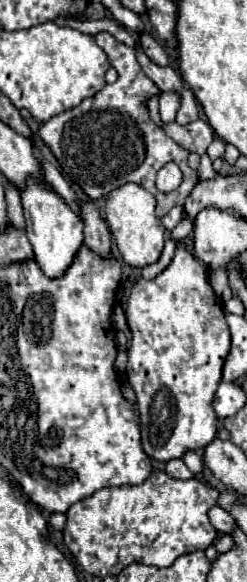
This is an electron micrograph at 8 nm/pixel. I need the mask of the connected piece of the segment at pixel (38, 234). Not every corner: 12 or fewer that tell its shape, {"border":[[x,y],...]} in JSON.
{"border":[[28,180],[26,236],[48,278],[84,244],[84,222],[50,184]]}

